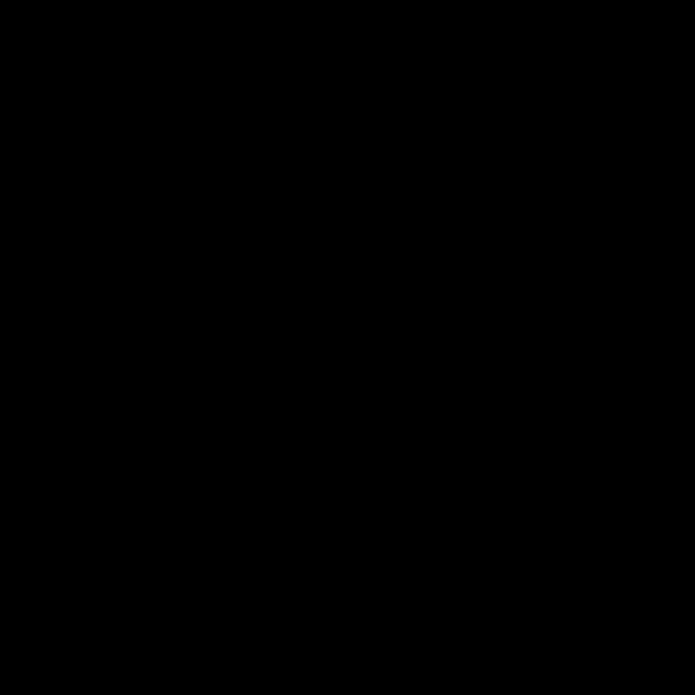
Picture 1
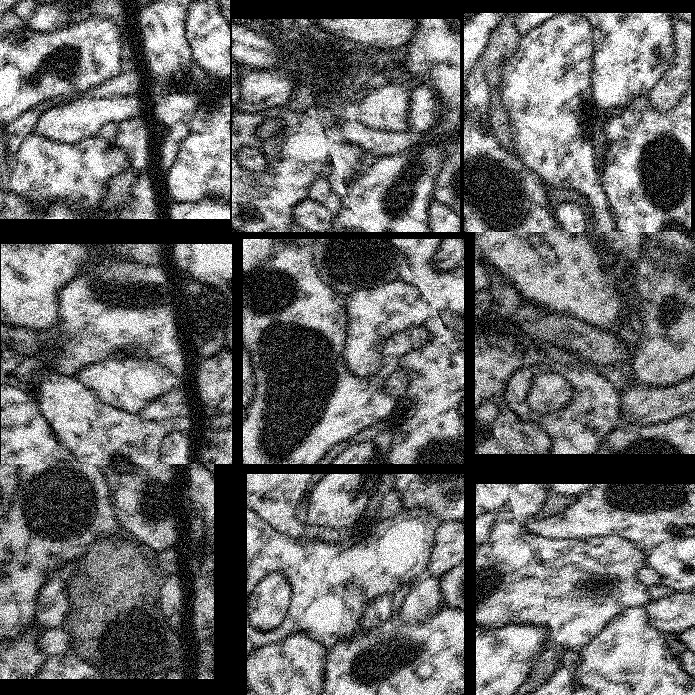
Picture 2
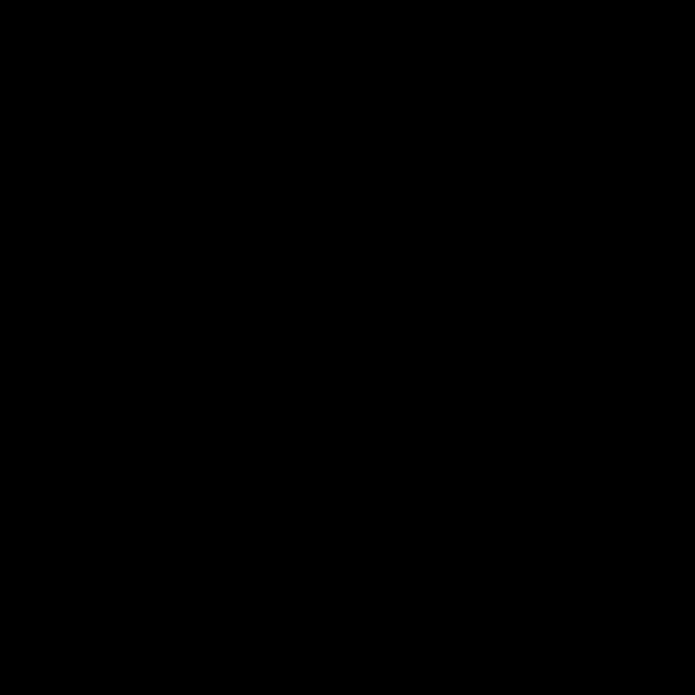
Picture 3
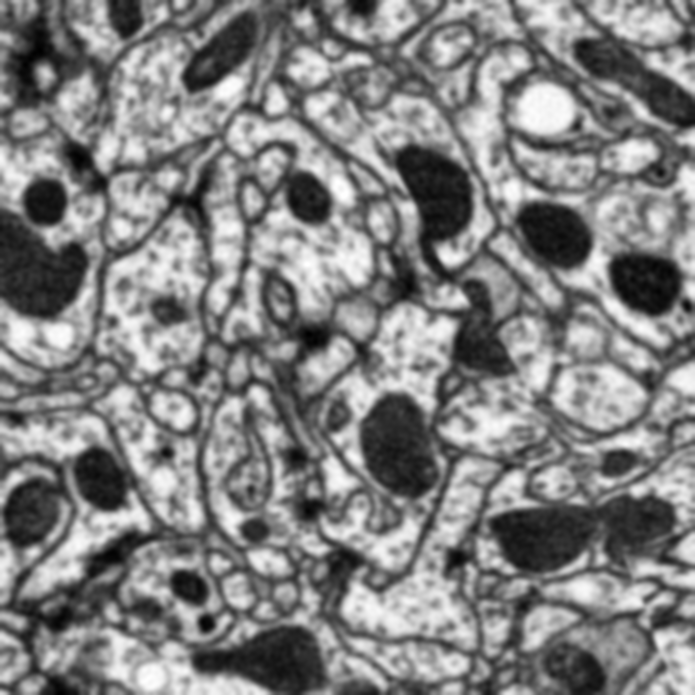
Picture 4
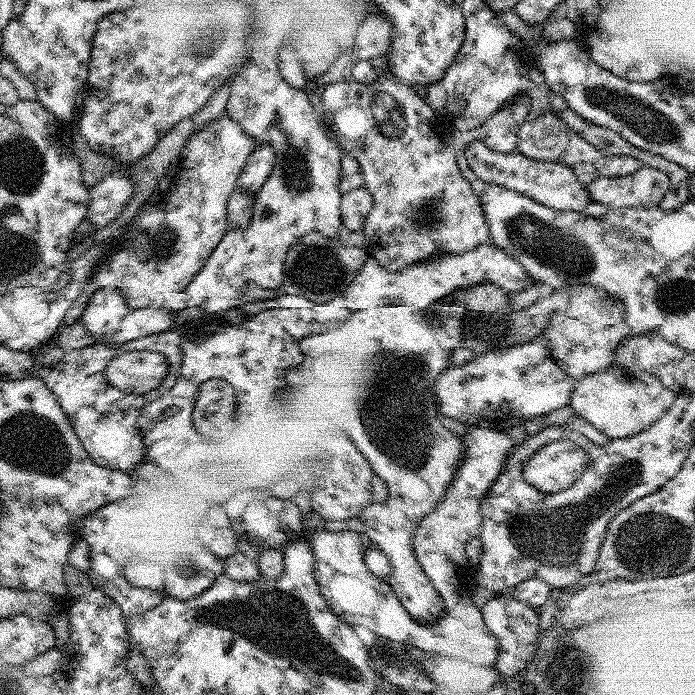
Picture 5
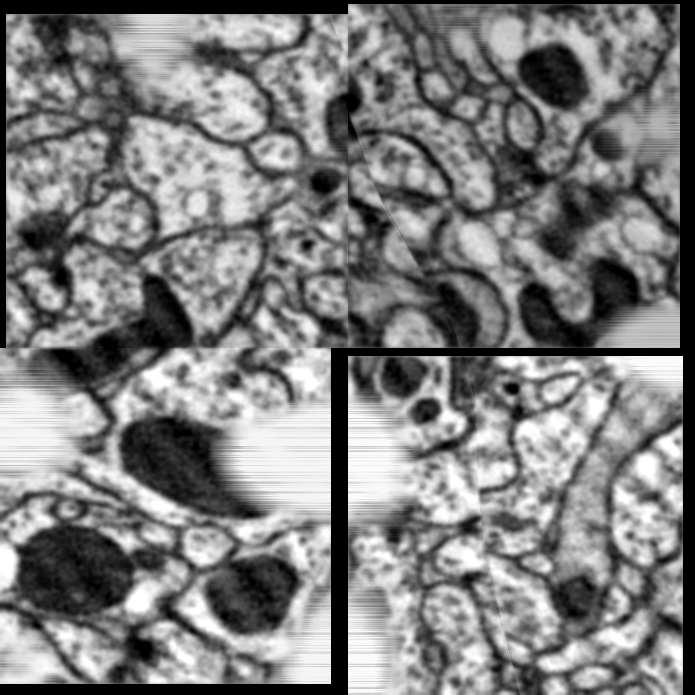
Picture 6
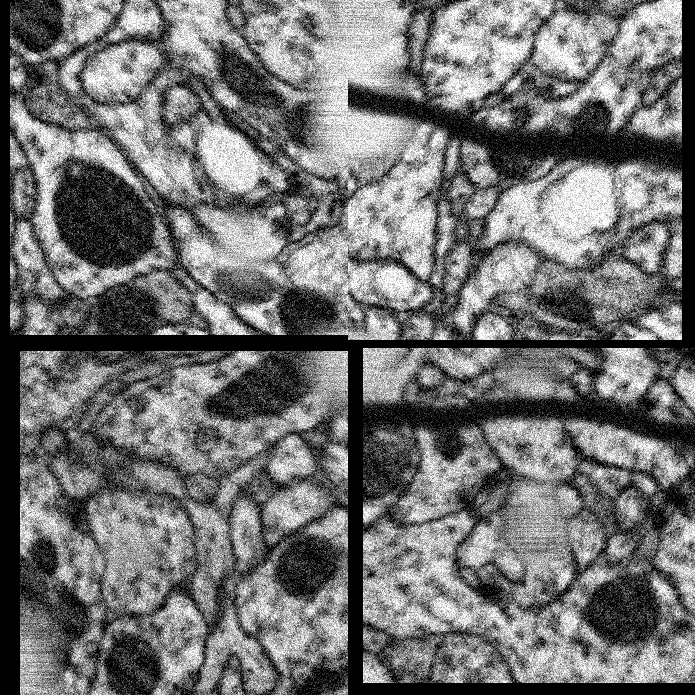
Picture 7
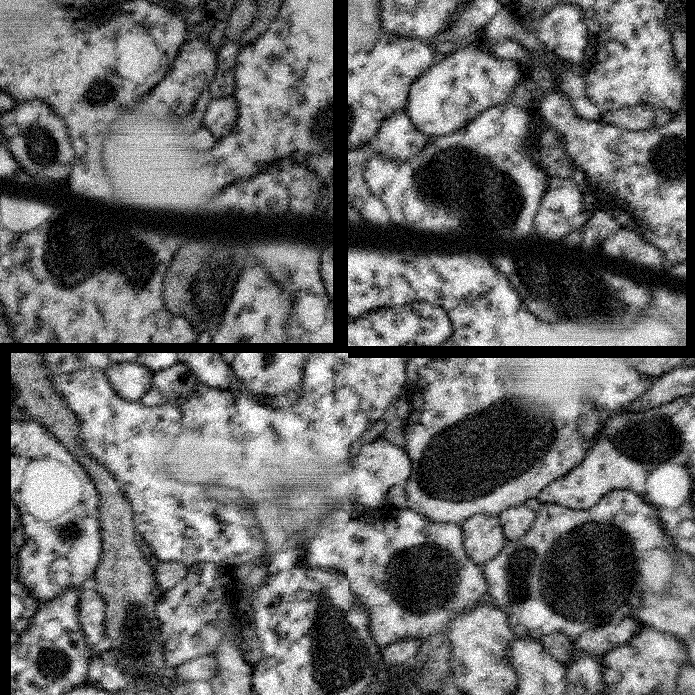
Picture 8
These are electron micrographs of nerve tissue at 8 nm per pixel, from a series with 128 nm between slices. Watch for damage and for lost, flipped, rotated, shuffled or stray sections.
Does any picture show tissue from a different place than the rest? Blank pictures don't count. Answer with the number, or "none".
none

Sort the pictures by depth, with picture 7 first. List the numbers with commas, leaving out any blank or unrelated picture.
7, 4, 5, 2, 8, 6

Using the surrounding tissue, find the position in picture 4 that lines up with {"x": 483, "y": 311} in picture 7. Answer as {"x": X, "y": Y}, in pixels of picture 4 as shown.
{"x": 506, "y": 680}

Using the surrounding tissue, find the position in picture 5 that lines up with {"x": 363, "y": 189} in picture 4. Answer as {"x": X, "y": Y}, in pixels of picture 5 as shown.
{"x": 349, "y": 169}

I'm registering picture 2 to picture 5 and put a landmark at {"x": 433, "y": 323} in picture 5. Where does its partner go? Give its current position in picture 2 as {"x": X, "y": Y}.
{"x": 268, "y": 299}

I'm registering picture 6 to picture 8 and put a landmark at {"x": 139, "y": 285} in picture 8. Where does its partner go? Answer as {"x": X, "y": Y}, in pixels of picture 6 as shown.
{"x": 533, "y": 312}

